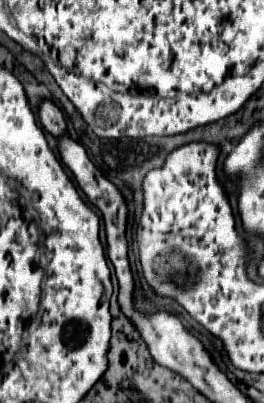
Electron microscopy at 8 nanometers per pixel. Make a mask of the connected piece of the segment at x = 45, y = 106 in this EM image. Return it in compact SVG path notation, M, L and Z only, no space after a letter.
M43 101L43 103L41 103L39 117L41 117L43 127L45 127L53 137L59 139L59 137L67 135L67 121L65 121L65 115L63 115L63 111L61 111L55 103Z

